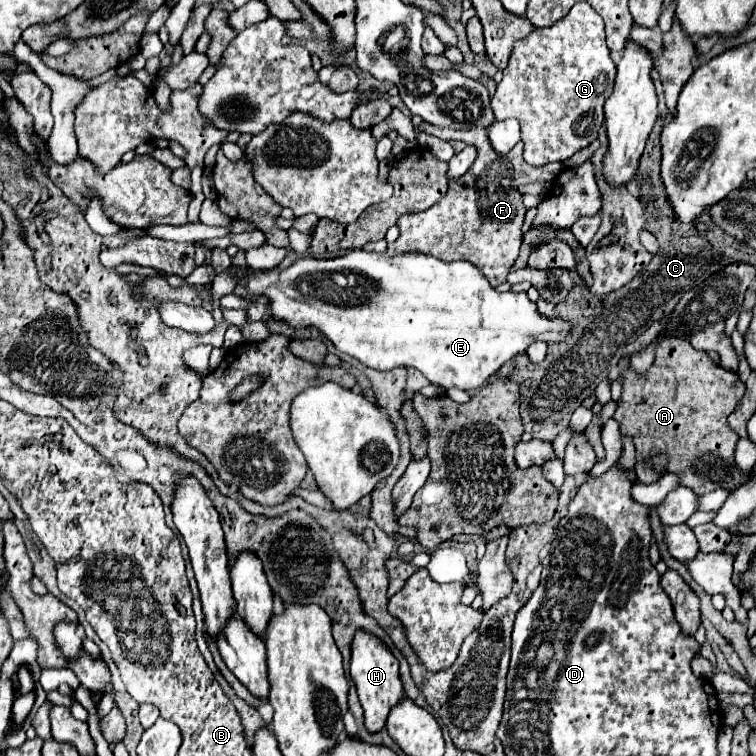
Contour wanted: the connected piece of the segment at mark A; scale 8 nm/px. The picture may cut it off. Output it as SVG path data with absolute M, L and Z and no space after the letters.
M668 337L658 343L654 365L644 375L636 375L632 369L622 371L620 375L624 377L624 389L614 419L620 423L620 431L624 435L634 437L636 453L640 457L660 451L668 453L668 471L678 473L682 477L682 485L694 489L698 495L710 493L718 487L732 491L748 479L748 475L742 475L734 467L734 447L738 437L726 421L744 395L744 383L736 373L716 365L706 351L694 349L688 339Z

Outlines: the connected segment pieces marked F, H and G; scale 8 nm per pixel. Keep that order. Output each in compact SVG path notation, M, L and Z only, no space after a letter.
M424 123L422 129L438 138L460 138L464 143L478 147L478 159L460 179L448 181L448 193L430 209L420 213L406 213L398 219L400 237L388 245L388 255L400 255L406 251L432 253L444 261L472 261L484 271L492 285L506 281L518 249L522 243L524 225L524 195L516 189L514 169L506 157L500 157L492 147L486 129L450 129Z
M358 629L352 639L350 675L358 689L358 697L360 697L362 709L364 709L364 725L370 733L376 733L384 727L390 707L394 707L404 697L404 687L402 687L400 673L398 673L398 659L392 655L388 645L380 637L376 637L364 629Z
M582 1L552 27L536 29L528 37L516 41L504 77L492 97L492 109L500 121L518 119L524 141L524 159L528 163L546 165L550 161L566 161L598 139L598 129L604 125L604 101L613 91L615 77L616 64L604 41L604 21Z

